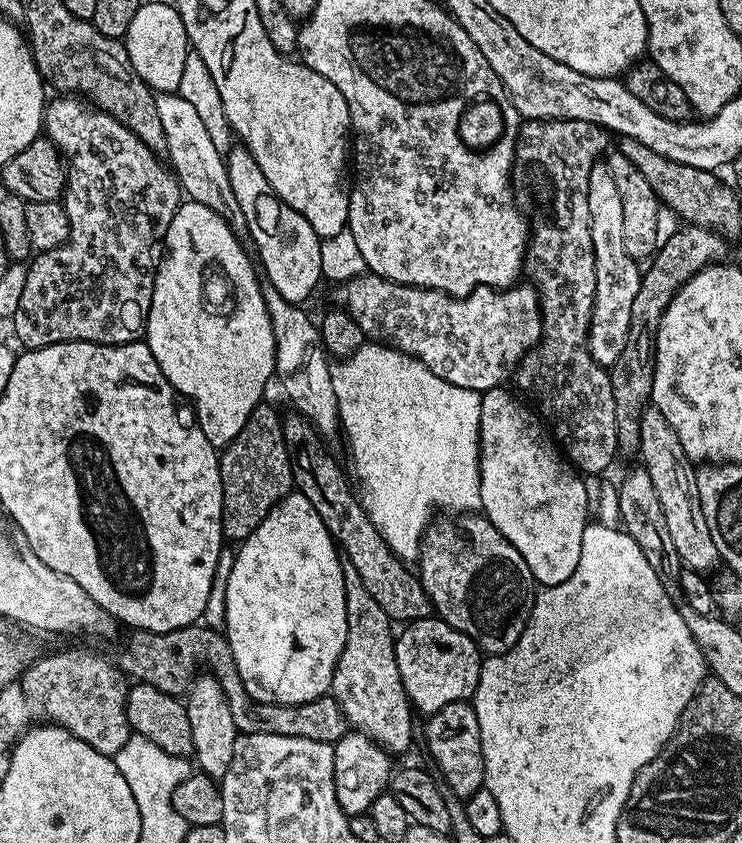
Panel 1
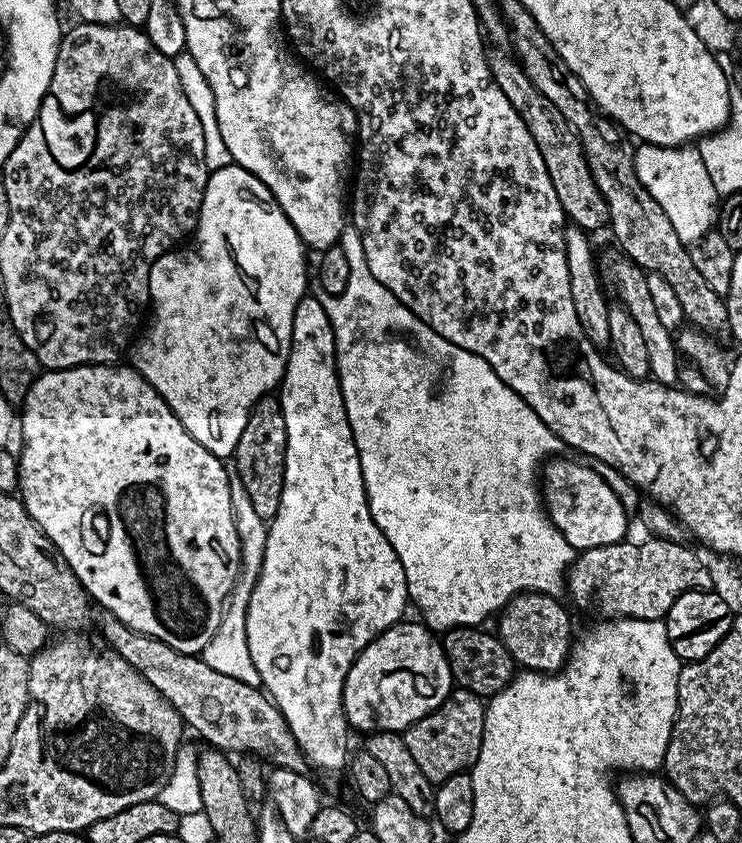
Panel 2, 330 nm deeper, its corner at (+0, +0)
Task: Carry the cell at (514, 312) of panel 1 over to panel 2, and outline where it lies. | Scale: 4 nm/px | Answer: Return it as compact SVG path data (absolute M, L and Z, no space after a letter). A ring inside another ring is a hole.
M611 250L599 257L598 268L605 281L612 280L616 292L620 295L619 303L638 322L642 335L646 337L646 350L650 350L650 373L659 384L675 385L680 379L680 353L676 351L673 333L658 319L654 301L650 299L648 276L643 268L639 268L629 256L619 250Z

